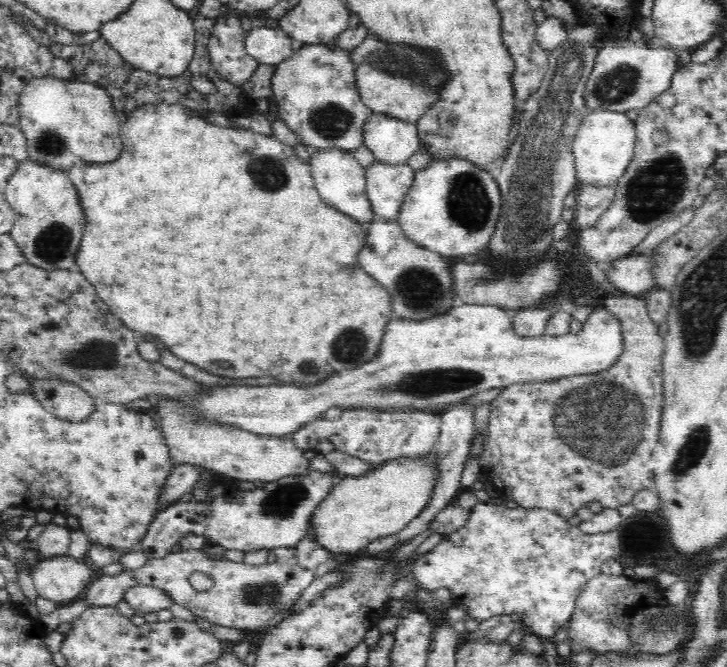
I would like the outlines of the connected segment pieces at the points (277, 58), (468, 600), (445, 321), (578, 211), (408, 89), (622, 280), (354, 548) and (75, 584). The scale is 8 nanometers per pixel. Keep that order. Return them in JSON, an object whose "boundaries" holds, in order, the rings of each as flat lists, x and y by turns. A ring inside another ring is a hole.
{"boundaries":[[[276,24,245,31,246,52,259,64,276,66,293,54,291,38]],[[478,501,467,511,469,515,465,523,452,532,444,532,439,544,415,560,409,574,424,590,448,590,449,604,460,606,468,620,481,623,493,616,516,614,528,633,550,640,569,622,573,604,585,582,601,572,605,560,620,556,620,533,616,529,588,534,568,523,563,516,545,508,511,508]],[[468,303,462,304,462,306,456,306,452,308,448,314,444,316,436,316,432,320,392,320,386,330,384,331,384,336,382,336,381,343,382,346,379,346,379,352,376,354,375,358,372,361,369,361,367,364,360,364,356,369,352,371,344,371,342,373,337,373,336,376,331,377,330,379,323,381,319,384,318,387,312,388,300,388,298,386,218,386,218,384,204,384,203,387,197,392,194,393,194,396,185,396,182,393,182,396,168,397,172,398,174,403,182,405,182,409,188,409,190,417,203,422,213,422,213,424,219,424,219,426,231,426,232,428,237,428,237,430,244,430,246,432,251,432,256,435,266,435,266,436,277,436,281,437,284,435,290,434,295,430,298,430,305,422,310,422,311,420,318,420,325,417,325,412,332,408,341,408,342,410,346,409,366,409,370,408,371,410,416,410,416,411,429,411,439,413,441,407,452,406,458,402,473,396,482,390,492,390,492,388,506,388,516,384,531,384,531,383,544,383,556,381,559,379,565,379,568,376,577,376,590,374,590,372,600,372,600,370,608,369,614,362,616,358,620,356,622,352,622,337,620,337,620,327,617,324,617,318,611,314,607,314,603,307,599,307,592,311,585,323,583,323,582,330,578,334,570,334,566,331,565,335,562,336,550,336,548,333,542,334,542,336,519,336,518,333,514,330,513,325,513,311,510,309,502,309,492,304,478,304,478,303]],[[578,182,574,191,573,222,581,230,592,228,614,202,615,189,609,186,597,187]],[[366,36,347,51,353,64,353,79,361,101,372,111,381,112,411,123,431,105,432,94,424,84,436,84,440,72,428,68,428,60,412,48,398,44,382,44,374,36]],[[628,253,610,262,606,276,612,281,614,288,622,294,638,296,638,294,645,294,656,288,648,269,649,254,635,256,635,254]],[[432,453,418,458,388,460,367,474,339,479,312,509,307,534,328,554,362,553,371,542,395,535,424,508,432,490,434,472]],[[68,554,38,558,31,566,36,592,59,605,77,600,90,584,92,574,84,560]]]}

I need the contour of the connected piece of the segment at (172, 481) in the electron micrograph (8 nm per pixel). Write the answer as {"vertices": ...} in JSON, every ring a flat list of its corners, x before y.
{"vertices":[[180,464,173,468,173,472,164,480,162,488,156,495,156,506,165,509,170,504,177,502,180,496,192,490,194,484,200,482,201,472,195,465]]}

